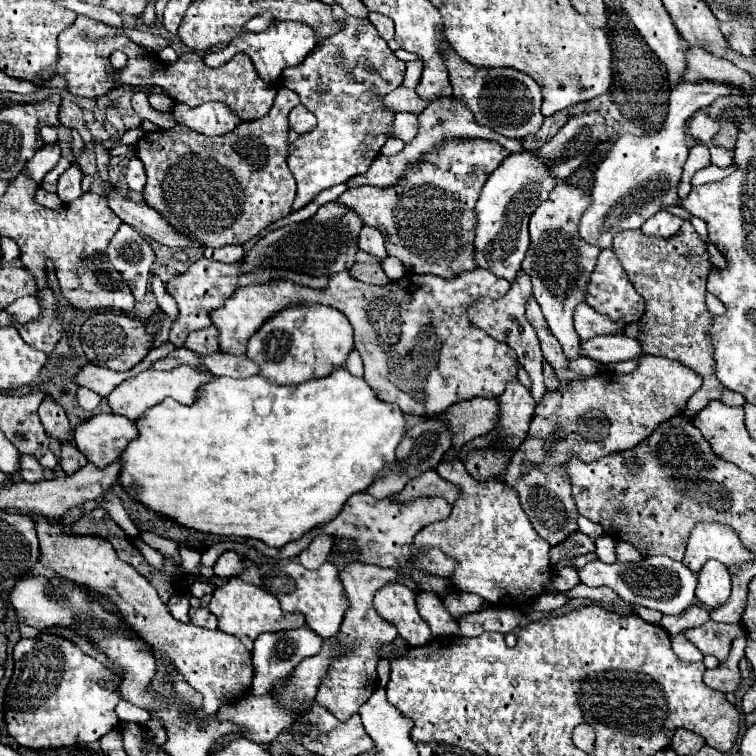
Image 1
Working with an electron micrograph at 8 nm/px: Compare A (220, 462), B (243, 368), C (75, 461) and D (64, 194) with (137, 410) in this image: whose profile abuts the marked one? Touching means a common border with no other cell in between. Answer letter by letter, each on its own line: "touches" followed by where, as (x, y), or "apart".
A: touches (176, 399)
B: touches (208, 371)
C: apart
D: apart

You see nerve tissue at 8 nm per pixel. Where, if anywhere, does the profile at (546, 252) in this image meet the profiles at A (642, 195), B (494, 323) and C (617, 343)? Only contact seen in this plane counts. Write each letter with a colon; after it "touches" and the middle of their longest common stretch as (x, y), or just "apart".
A: touches (579, 224)
B: touches (530, 279)
C: touches (580, 348)

